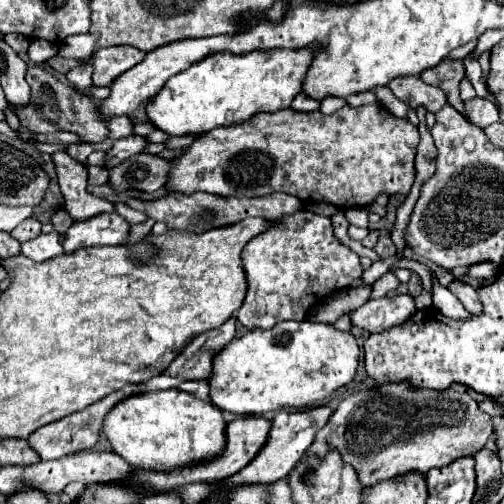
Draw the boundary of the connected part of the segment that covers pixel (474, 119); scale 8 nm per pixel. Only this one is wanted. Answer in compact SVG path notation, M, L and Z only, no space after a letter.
M475 96L473 100L465 102L465 118L479 128L487 128L499 120L499 112L491 100Z

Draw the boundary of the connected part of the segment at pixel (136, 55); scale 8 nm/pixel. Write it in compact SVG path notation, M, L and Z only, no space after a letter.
M111 46L93 52L93 86L109 86L117 76L145 58L145 52L133 46Z

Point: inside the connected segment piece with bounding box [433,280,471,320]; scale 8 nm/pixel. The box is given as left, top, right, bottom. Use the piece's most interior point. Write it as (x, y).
(443, 300)

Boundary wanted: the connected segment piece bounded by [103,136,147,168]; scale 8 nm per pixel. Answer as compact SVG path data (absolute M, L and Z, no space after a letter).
M125 136L125 138L119 138L113 142L113 148L107 152L105 156L105 168L113 168L117 164L121 164L123 160L139 154L143 148L147 146L145 138L143 136Z

